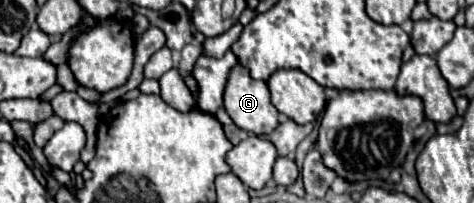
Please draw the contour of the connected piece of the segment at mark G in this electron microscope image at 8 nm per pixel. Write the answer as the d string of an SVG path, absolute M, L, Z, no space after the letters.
M241 64L233 66L225 88L225 110L231 120L257 136L271 134L279 124L279 112L269 100L269 88L261 80L253 80Z

